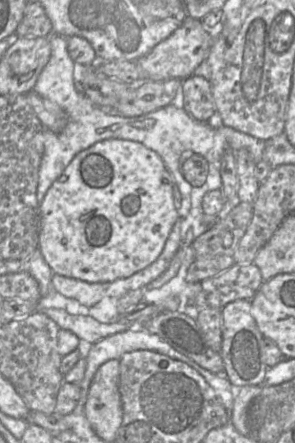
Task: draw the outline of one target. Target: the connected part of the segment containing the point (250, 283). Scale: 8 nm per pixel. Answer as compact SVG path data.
M251 263L234 264L217 276L196 283L188 282L188 285L198 284L200 286L200 291L193 296L193 305L202 311L206 308L222 309L228 303L239 299L251 300L263 282L259 268L254 263Z

